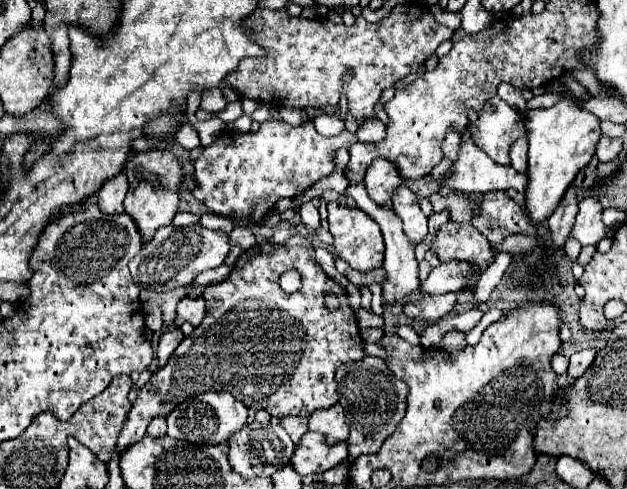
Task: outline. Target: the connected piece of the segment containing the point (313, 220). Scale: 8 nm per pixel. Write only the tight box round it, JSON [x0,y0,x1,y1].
[299,202,321,230]

